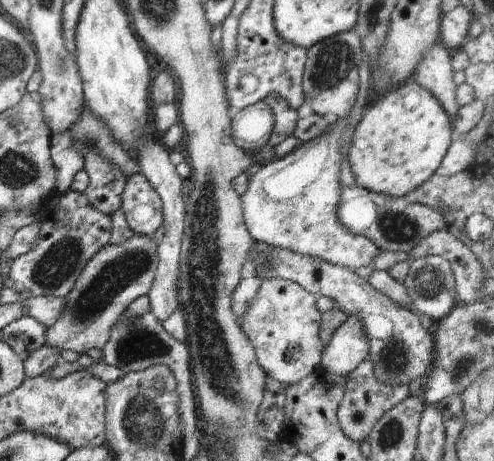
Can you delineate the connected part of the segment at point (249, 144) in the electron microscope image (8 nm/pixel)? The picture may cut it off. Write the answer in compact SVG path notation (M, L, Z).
M265 100L232 113L231 136L237 147L255 152L266 146L274 128L274 115Z

